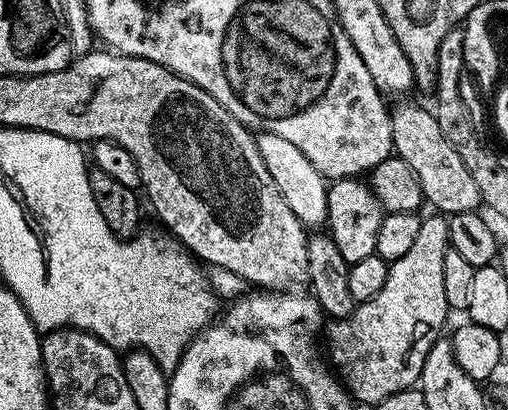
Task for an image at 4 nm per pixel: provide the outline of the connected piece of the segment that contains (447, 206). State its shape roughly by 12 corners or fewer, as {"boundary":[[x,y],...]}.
{"boundary":[[395,103],[394,152],[425,203],[475,211],[480,190],[433,111]]}

